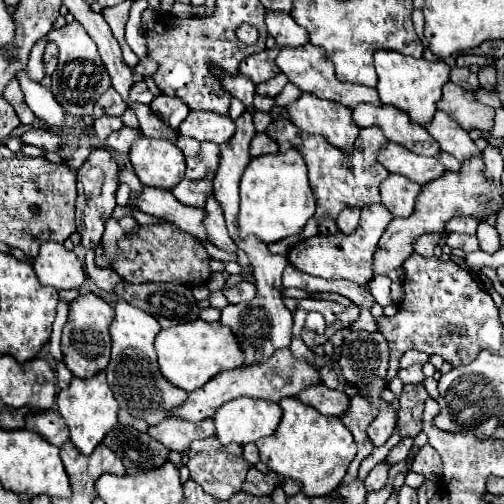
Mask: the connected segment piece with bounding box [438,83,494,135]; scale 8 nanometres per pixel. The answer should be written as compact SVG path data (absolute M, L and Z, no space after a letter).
M454 83L444 85L438 109L452 115L452 119L456 119L464 131L478 129L484 135L490 135L492 131L494 109L472 99L472 91L464 91Z

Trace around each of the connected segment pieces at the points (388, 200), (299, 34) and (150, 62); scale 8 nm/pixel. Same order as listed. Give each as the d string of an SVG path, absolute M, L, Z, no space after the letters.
M388 175L380 183L382 203L394 217L410 217L418 193L420 193L420 185L400 175Z
M268 11L266 25L268 33L276 39L278 47L300 47L310 41L304 27L300 27L290 15L272 15Z
M146 57L146 59L142 59L142 61L134 67L134 71L140 73L140 75L144 75L144 77L148 77L148 75L154 75L154 73L156 73L156 67L158 67L158 63L156 63L152 57Z

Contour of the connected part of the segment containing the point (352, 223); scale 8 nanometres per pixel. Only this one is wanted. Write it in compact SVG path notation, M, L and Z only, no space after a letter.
M348 207L344 211L340 211L340 215L336 217L336 225L342 233L352 233L356 229L360 221L360 209L358 207Z

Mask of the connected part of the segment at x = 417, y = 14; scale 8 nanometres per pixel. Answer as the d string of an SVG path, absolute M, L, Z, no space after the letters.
M414 9L412 12L412 20L413 20L413 25L414 25L415 31L417 33L419 39L421 40L425 49L427 49L428 41L426 40L426 38L424 36L425 21L424 21L423 12L419 9Z

